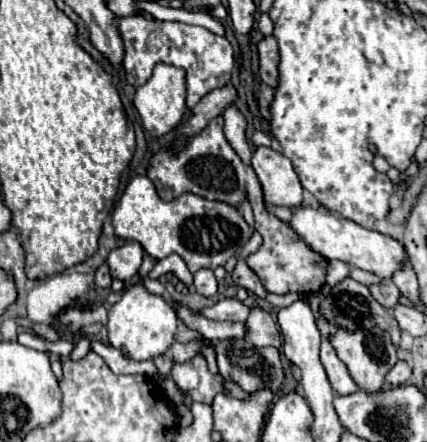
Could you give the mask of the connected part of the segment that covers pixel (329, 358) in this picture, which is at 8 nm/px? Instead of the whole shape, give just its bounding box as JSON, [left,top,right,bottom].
[307,294,359,396]

